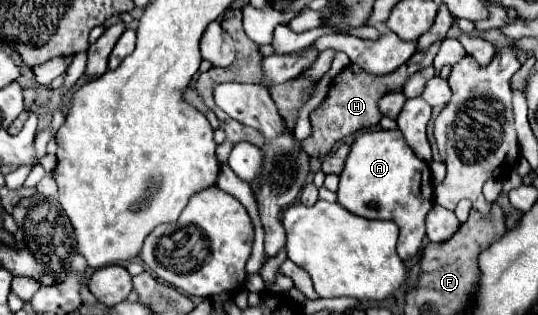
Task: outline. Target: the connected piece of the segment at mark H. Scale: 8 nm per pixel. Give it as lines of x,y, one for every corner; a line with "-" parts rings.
436,42
423,50
423,52
415,52
411,56
411,60
407,60
407,64
399,66
395,72
387,74
387,76
375,76
375,74
369,74
369,72
363,72
357,64
349,64
347,68
343,68
341,74
337,74
331,82
331,90
327,94
327,98
323,100
323,104
311,112
311,128
313,128
313,134
305,140
301,140
301,148
303,152
307,152
309,156
325,156
331,152
333,144
339,142
341,138
357,132
357,130
365,130
365,128
371,128
371,126
377,126
379,120
381,120
381,112
377,110
377,102
383,94
387,92
393,92
393,90
401,90
405,80
409,76
413,76
417,70
425,68
425,66
433,66
433,58
439,51
441,42

